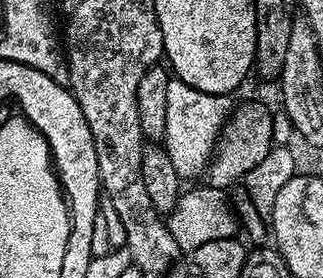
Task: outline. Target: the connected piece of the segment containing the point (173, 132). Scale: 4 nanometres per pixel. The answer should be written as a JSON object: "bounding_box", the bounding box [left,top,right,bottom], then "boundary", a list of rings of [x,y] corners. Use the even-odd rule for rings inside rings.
{"bounding_box":[163,76,235,175],"boundary":[[[176,76],[167,84],[167,128],[163,148],[175,164],[175,172],[181,175],[181,160],[204,160],[207,162],[214,149],[215,141],[234,109],[235,102],[228,94],[212,94],[199,91]]]}

